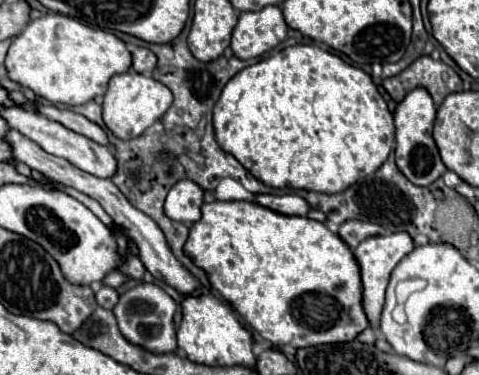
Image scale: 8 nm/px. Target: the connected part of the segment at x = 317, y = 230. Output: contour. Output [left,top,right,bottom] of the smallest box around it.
[184,201,370,349]

